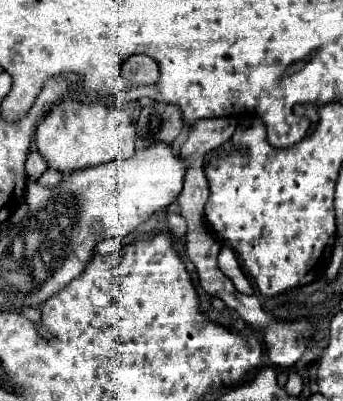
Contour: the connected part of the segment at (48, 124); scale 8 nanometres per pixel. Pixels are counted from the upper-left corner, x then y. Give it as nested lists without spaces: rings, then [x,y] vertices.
[[[63,99],[61,103],[57,103],[39,123],[35,133],[37,151],[47,159],[51,169],[57,169],[61,173],[71,173],[115,159],[127,159],[135,153],[135,139],[137,135],[133,119],[125,111],[73,99]]]

